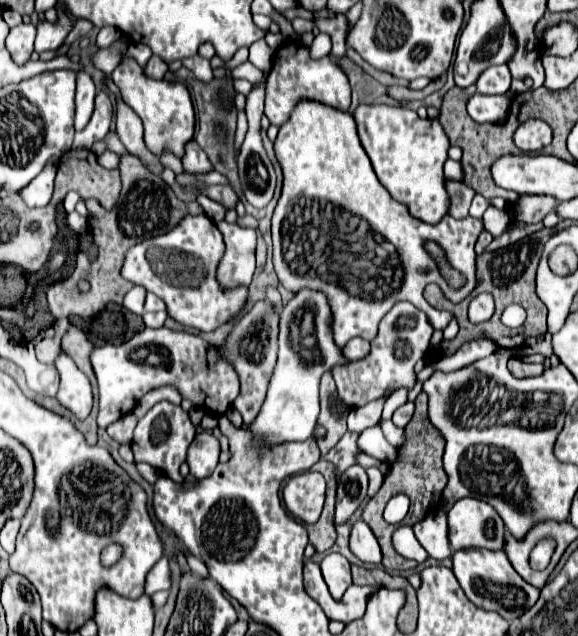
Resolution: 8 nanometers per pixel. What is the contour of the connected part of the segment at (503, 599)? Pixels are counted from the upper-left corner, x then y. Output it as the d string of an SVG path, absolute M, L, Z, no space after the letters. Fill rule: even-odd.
M468 548L468 550L458 550L452 556L454 560L454 574L468 596L470 602L474 602L480 608L494 610L506 620L514 620L526 612L526 606L532 608L534 602L540 596L540 590L526 584L518 572L512 568L510 560L506 560L506 554L502 550L478 550L478 548Z

